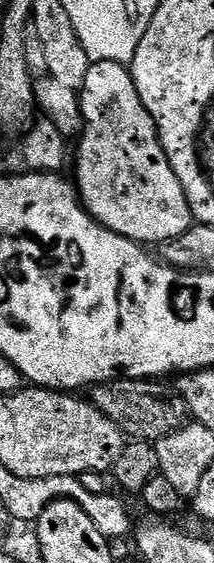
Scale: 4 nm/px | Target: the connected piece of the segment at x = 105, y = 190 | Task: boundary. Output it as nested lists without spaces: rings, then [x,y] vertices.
[[[98,58],[90,62],[87,81],[81,86],[79,94],[85,130],[79,136],[81,148],[77,151],[75,187],[85,211],[106,230],[142,245],[164,245],[187,233],[195,223],[193,214],[187,205],[183,187],[175,177],[175,169],[171,169],[167,155],[163,153],[155,121],[151,113],[147,113],[139,97],[139,89],[135,89],[135,81],[128,66],[115,59]]]

